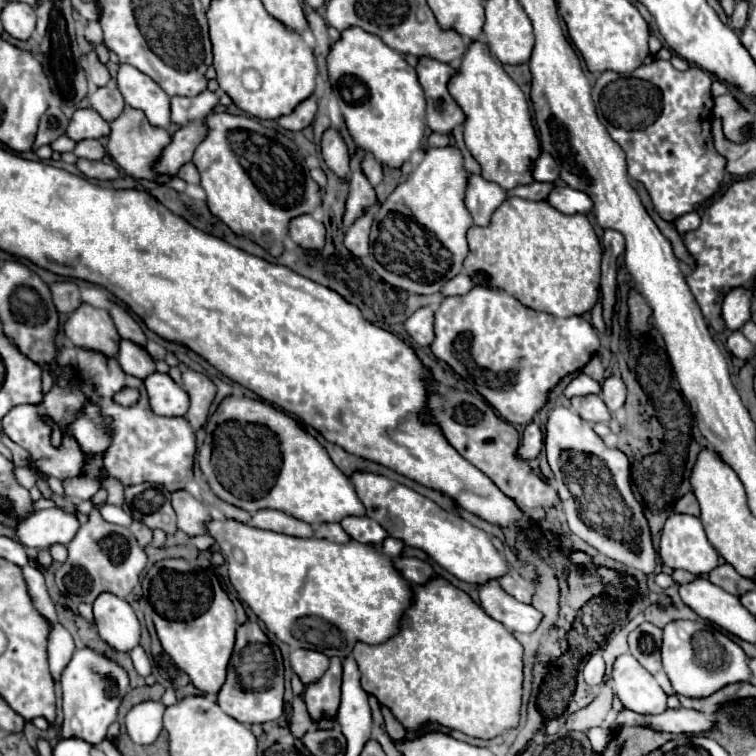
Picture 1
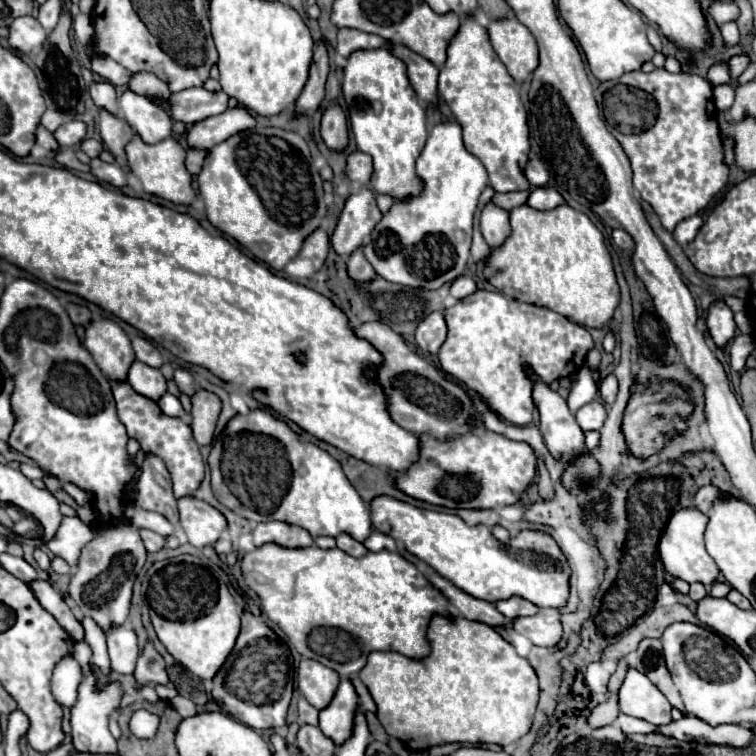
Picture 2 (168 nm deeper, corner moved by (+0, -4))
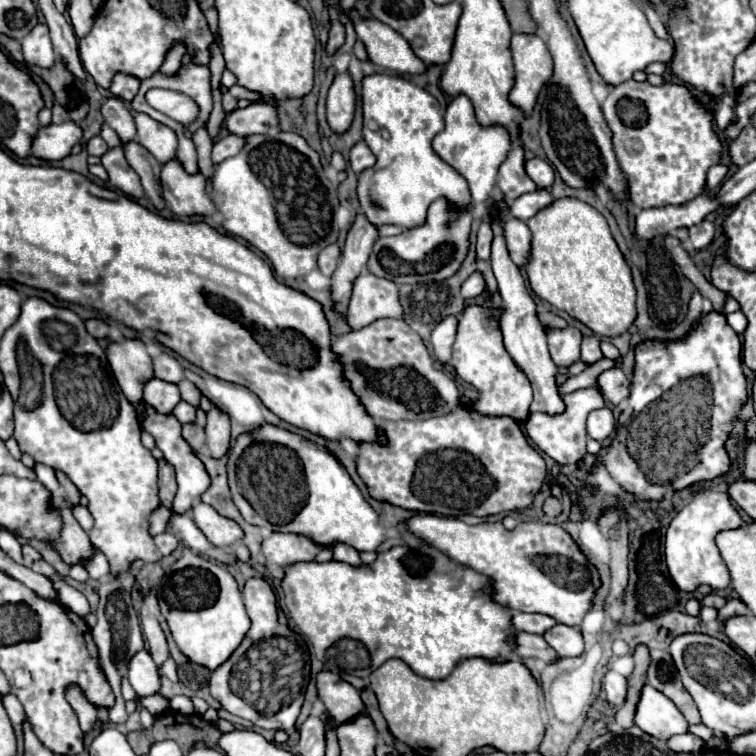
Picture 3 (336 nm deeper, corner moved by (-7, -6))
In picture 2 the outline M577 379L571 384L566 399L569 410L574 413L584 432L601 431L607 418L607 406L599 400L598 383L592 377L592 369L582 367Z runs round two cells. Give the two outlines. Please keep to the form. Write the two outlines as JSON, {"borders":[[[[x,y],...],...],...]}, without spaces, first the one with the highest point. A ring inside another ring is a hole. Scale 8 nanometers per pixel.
{"borders":[[[[582,367],[577,373],[577,379],[571,384],[566,399],[571,413],[577,413],[579,408],[589,402],[599,399],[598,383],[592,377],[592,369]]],[[[595,399],[595,401],[579,408],[577,413],[574,413],[577,424],[579,424],[583,433],[591,430],[601,431],[606,422],[607,408],[601,400]]]]}

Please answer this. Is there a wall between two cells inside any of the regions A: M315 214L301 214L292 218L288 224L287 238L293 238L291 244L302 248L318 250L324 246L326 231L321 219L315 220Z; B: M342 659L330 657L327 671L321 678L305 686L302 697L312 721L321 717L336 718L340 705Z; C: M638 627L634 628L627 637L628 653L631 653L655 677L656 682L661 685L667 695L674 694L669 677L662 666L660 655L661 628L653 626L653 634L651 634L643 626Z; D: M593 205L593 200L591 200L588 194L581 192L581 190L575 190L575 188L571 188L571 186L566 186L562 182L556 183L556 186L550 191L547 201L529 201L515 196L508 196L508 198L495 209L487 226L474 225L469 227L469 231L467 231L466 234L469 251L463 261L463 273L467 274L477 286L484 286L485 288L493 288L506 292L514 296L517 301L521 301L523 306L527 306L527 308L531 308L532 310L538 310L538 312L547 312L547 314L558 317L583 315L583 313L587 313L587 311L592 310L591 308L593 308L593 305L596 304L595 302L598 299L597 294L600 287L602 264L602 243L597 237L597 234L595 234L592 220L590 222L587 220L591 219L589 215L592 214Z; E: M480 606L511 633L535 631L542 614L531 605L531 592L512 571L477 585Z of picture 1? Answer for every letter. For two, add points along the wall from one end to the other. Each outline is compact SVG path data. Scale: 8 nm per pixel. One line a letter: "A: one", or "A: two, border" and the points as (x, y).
A: one
B: one
C: one
D: two, border (546, 201), (564, 213), (585, 213), (588, 215)
E: two, border (498, 579), (499, 585), (507, 593), (510, 593), (519, 601), (530, 603)

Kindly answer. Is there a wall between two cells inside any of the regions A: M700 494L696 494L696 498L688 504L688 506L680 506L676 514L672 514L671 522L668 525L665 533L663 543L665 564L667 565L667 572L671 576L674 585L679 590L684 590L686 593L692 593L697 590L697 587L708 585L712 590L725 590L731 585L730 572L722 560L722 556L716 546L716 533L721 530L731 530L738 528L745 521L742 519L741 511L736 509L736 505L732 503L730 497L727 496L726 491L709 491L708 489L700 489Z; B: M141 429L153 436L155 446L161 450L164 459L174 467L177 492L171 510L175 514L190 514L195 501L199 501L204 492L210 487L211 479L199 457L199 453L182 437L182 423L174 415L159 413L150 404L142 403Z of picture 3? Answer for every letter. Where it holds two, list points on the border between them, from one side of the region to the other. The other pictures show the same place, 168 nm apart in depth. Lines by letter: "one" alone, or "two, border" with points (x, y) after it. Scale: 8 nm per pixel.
A: one
B: one

